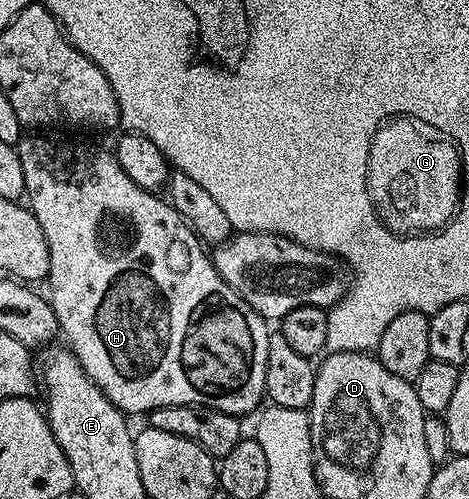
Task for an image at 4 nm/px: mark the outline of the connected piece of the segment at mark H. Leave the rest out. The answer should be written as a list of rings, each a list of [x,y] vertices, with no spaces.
[[[23,137],[16,147],[20,156],[20,164],[24,168],[24,184],[29,195],[29,209],[40,220],[40,228],[44,228],[44,238],[50,248],[50,306],[56,312],[56,320],[61,333],[66,334],[69,349],[74,351],[82,369],[97,383],[108,400],[116,404],[116,408],[127,416],[133,414],[149,415],[156,408],[169,406],[207,406],[220,412],[228,412],[239,416],[253,415],[263,405],[266,392],[266,369],[268,368],[268,340],[272,330],[268,328],[267,319],[253,310],[234,289],[220,276],[213,264],[211,255],[206,254],[203,243],[193,228],[175,211],[165,197],[140,188],[128,180],[128,172],[120,168],[118,159],[109,149],[101,150],[98,146],[85,146],[78,142],[73,146],[70,142],[57,142],[54,138]]]

